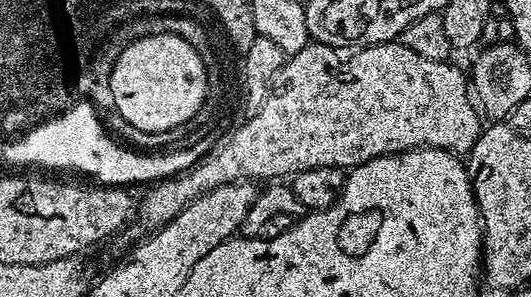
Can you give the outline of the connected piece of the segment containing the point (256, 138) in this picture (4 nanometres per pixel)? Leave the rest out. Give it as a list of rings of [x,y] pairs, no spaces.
[[[400,40],[362,46],[349,53],[336,46],[310,41],[299,52],[286,57],[259,112],[248,115],[237,126],[238,130],[226,140],[225,146],[218,145],[199,164],[176,177],[155,181],[146,189],[149,191],[142,196],[141,202],[139,198],[139,209],[135,214],[138,228],[145,230],[141,232],[152,232],[166,226],[179,212],[183,212],[187,204],[228,182],[257,178],[285,180],[307,168],[352,168],[379,156],[402,154],[419,146],[464,155],[473,147],[475,140],[479,140],[483,118],[471,97],[471,86],[466,75],[464,78],[455,67],[449,65],[448,61],[427,60],[427,56],[411,52],[411,48],[404,46]]]

